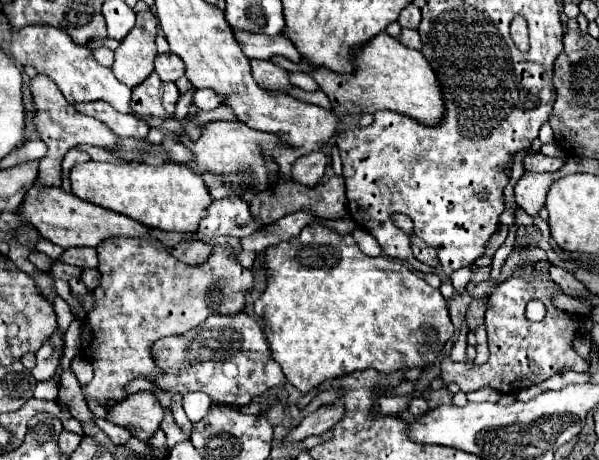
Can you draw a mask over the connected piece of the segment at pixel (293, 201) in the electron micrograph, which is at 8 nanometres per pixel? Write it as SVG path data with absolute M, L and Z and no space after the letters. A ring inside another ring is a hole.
M335 174L333 178L329 178L329 182L319 184L315 188L307 188L307 186L293 184L293 182L279 182L277 186L259 192L259 196L255 196L249 206L251 206L251 214L255 216L255 220L259 220L263 224L273 224L279 218L293 214L293 212L299 212L299 210L311 212L311 214L321 216L321 218L337 220L337 218L347 216L347 210L345 210L345 180L343 180L343 176Z

